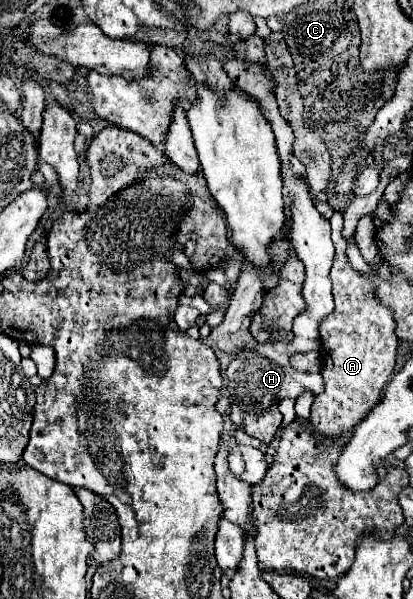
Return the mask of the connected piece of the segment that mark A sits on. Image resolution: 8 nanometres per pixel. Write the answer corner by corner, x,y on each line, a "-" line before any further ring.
335,212
331,222
331,239
335,247
335,260
329,272
333,282
335,310
321,322
321,376
325,390
315,396
311,404
311,426
323,438
341,438
351,432
379,402
383,388
395,368
397,334
393,310
383,306
377,298
377,288
371,280
359,276
347,260
347,240
343,238
343,214

